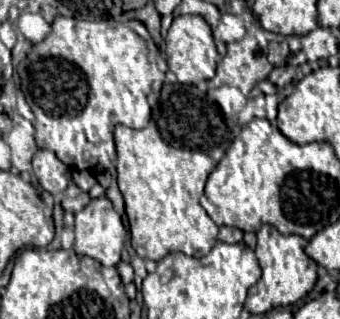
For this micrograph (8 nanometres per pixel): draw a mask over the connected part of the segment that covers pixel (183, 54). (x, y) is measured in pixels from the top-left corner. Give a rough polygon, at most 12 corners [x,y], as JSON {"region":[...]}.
{"region":[[177,16],[167,64],[181,84],[211,80],[219,62],[201,16]]}

